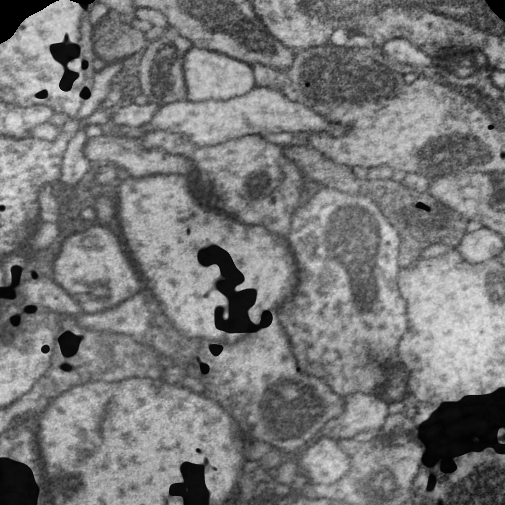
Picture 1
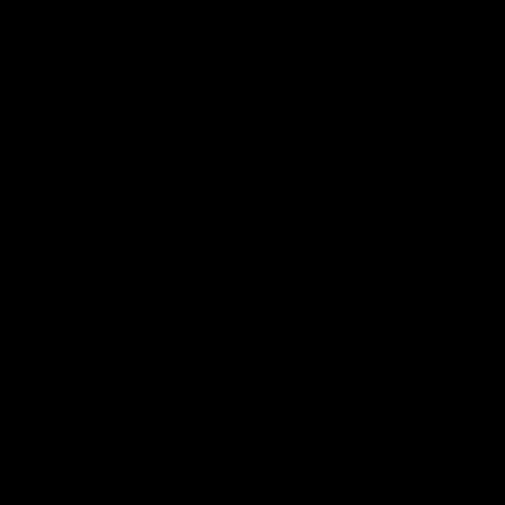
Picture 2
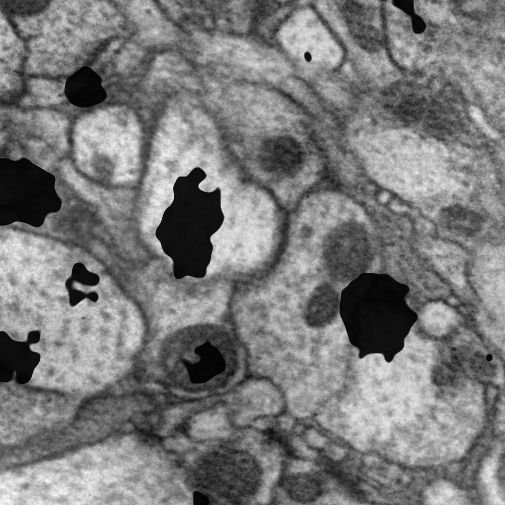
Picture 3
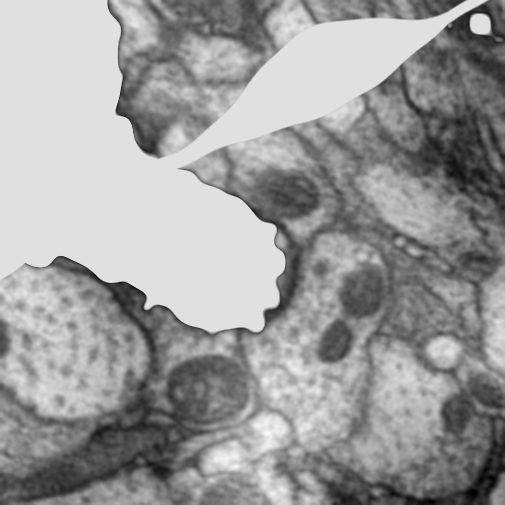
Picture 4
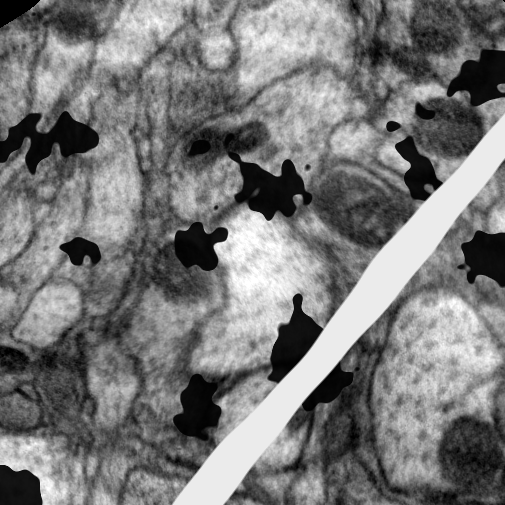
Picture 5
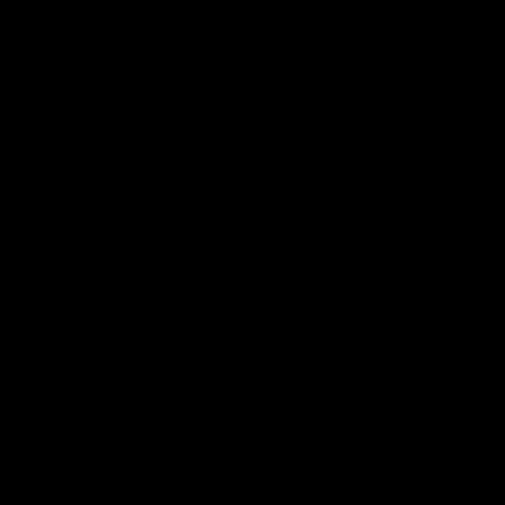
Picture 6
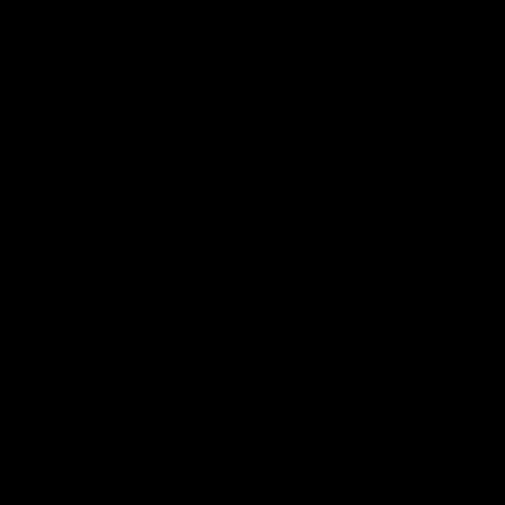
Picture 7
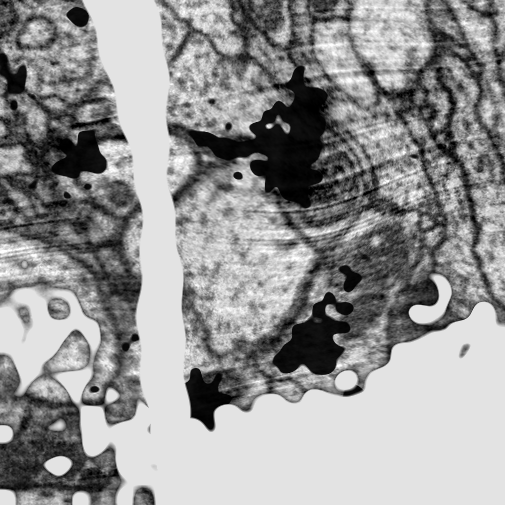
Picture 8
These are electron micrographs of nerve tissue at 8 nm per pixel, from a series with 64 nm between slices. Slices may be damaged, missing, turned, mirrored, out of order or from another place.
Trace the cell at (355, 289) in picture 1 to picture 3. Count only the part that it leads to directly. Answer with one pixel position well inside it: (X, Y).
(298, 323)

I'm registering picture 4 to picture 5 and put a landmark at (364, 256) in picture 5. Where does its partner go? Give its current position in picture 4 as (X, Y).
(170, 359)

